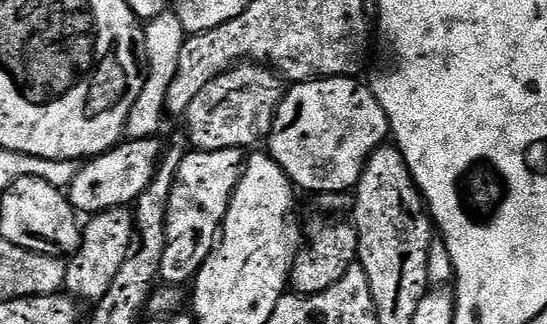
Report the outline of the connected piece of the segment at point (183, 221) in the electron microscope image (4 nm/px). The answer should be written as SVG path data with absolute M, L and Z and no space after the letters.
M195 149L184 152L173 179L173 191L169 191L165 247L161 251L159 264L159 277L167 280L164 282L168 286L183 287L186 281L188 284L199 272L203 260L211 254L229 211L231 196L243 174L244 160L242 149Z

